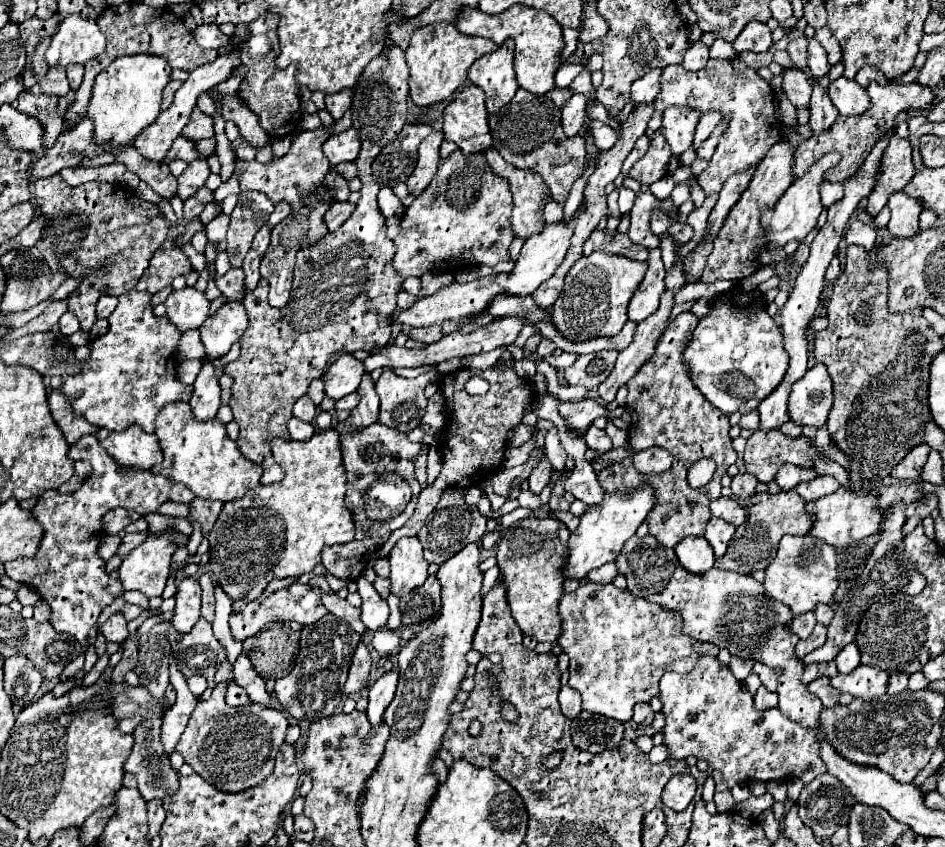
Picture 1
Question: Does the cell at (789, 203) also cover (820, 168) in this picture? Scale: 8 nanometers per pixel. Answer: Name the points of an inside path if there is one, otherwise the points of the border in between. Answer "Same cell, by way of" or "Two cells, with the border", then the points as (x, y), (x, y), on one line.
Same cell, by way of (807, 187)

